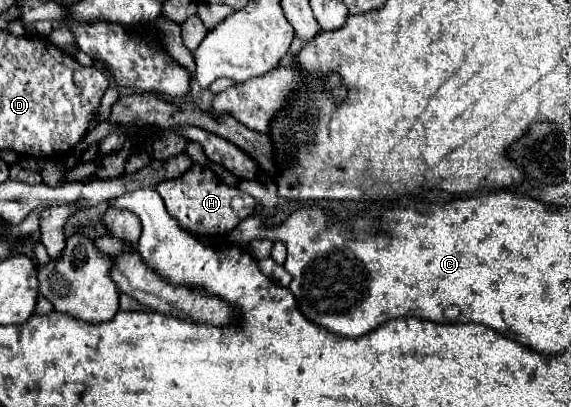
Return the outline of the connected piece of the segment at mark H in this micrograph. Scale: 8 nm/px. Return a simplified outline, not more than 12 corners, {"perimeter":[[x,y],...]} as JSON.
{"perimeter":[[210,169],[158,183],[182,229],[230,233],[252,215],[254,197]]}

